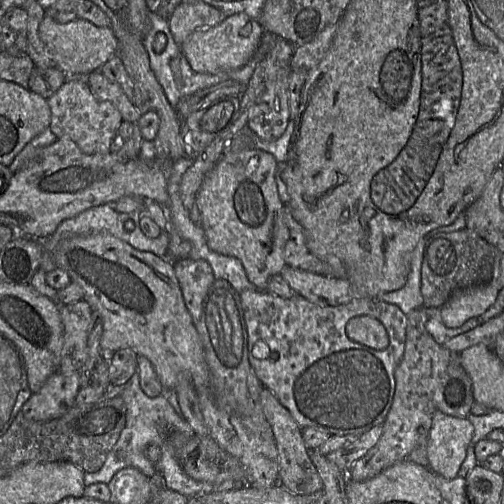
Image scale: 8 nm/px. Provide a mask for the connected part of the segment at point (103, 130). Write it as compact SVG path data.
M70 77L49 97L51 111L50 128L58 137L68 137L87 154L106 154L111 152L112 138L122 119L121 113L113 103L99 99L91 90L86 79Z

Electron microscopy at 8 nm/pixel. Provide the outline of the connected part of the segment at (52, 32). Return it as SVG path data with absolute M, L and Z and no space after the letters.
M46 14L40 23L39 34L55 66L67 75L85 75L98 70L119 49L119 41L110 26L98 26L87 19L61 23Z

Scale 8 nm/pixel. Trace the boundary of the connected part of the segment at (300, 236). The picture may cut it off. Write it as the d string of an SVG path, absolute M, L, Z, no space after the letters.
M287 207L284 208L284 220L289 230L289 239L284 247L286 266L329 276L329 266L308 250L303 229Z

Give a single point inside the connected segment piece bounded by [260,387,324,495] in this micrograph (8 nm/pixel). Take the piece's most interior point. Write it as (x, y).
(297, 474)

